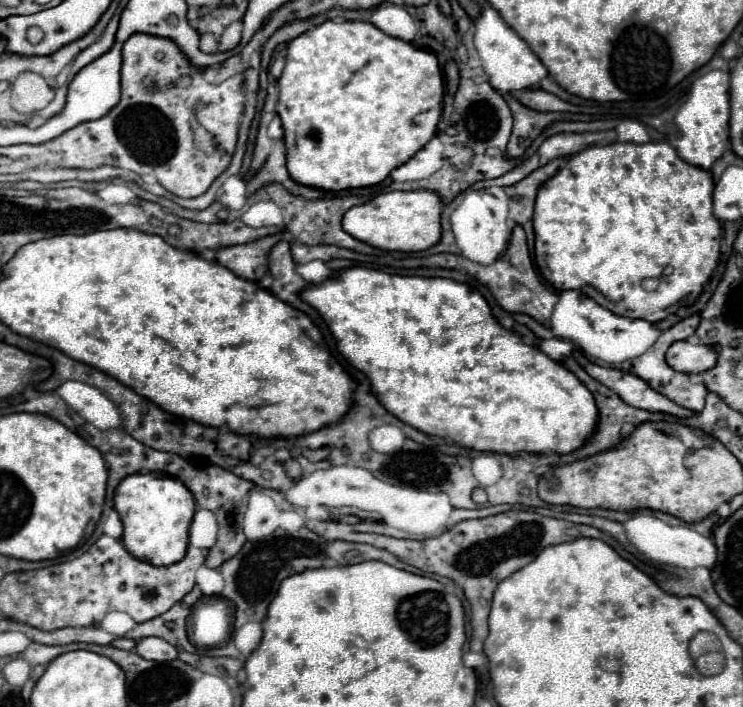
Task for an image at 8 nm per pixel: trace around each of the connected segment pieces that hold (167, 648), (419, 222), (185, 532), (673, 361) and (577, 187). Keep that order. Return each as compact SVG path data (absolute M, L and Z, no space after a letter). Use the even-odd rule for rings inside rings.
M145 637L137 643L137 653L151 661L175 661L177 649L159 637Z
M391 191L349 209L343 217L343 229L355 239L385 251L425 251L441 239L441 211L441 197L433 191Z
M135 473L125 477L115 491L115 509L123 521L121 541L129 549L129 553L133 553L133 557L137 557L139 561L149 561L151 565L173 565L181 561L181 557L185 557L189 545L189 525L193 521L195 507L197 505L193 493L189 493L189 489L185 489L185 485L181 485L181 481L175 477L155 477L153 473L145 475Z
M677 341L667 351L667 363L681 373L703 373L717 365L717 353L707 345Z
M616 142L603 147L587 147L581 153L573 155L567 165L545 185L541 185L537 193L537 203L534 205L533 228L535 233L534 262L541 271L541 275L553 283L559 291L563 289L577 289L597 301L601 307L629 319L645 319L649 323L659 323L667 315L675 313L679 305L693 305L695 299L701 295L703 285L715 271L719 263L719 247L721 247L721 221L713 215L713 177L709 171L693 167L685 163L669 143L631 143ZM643 279L657 279L657 289L647 291L643 289Z

